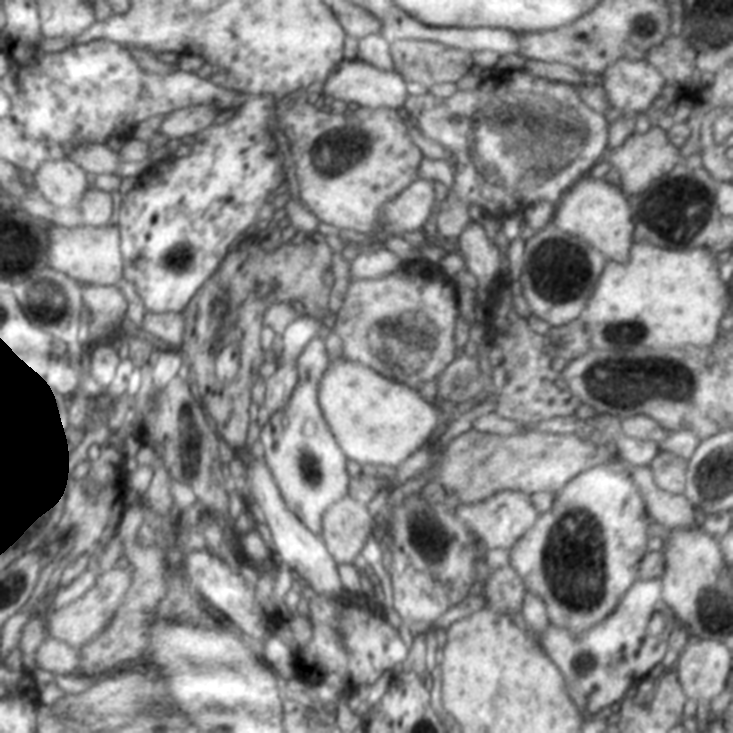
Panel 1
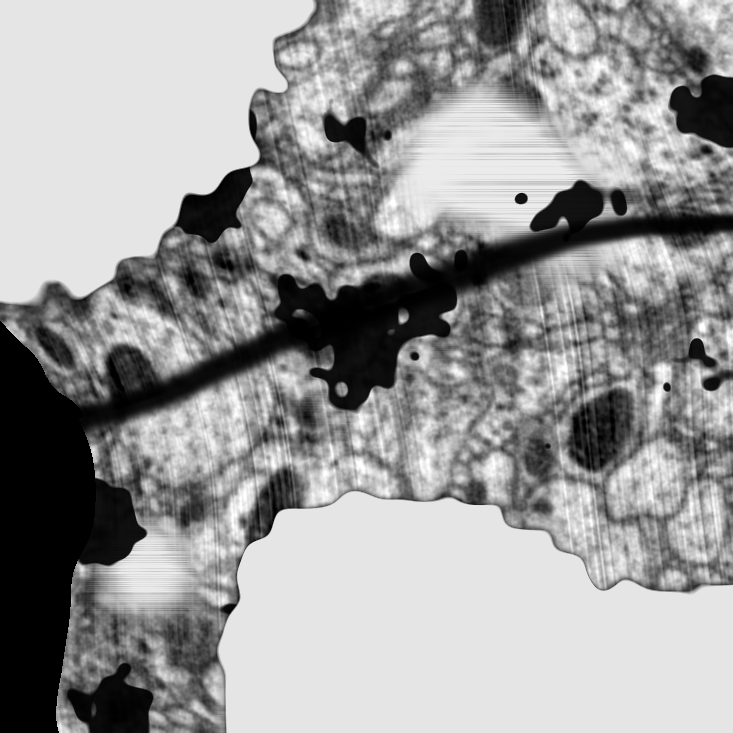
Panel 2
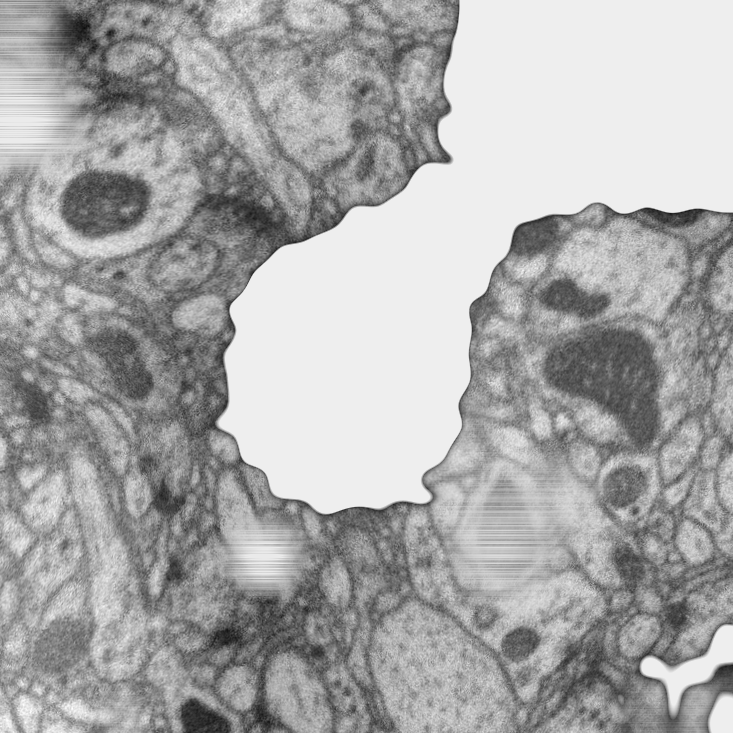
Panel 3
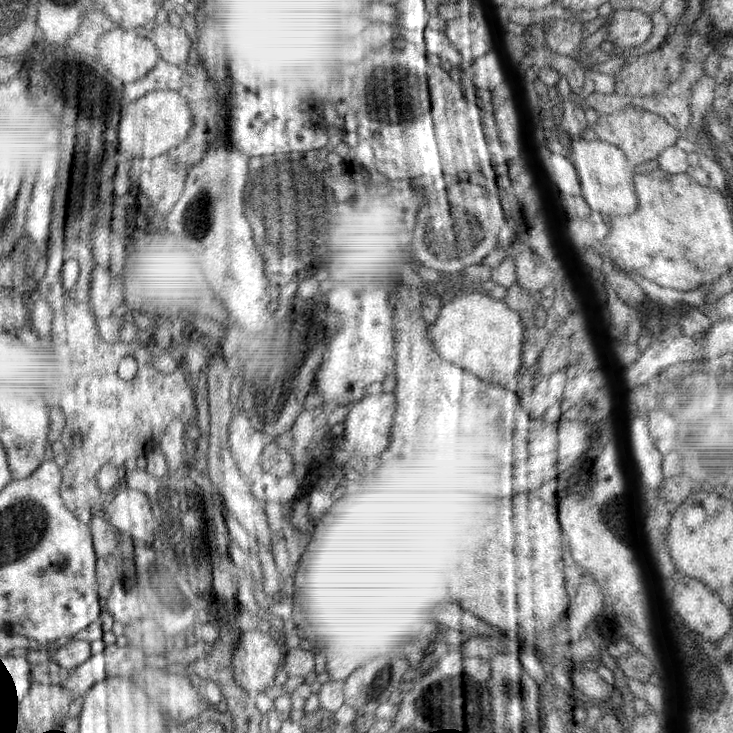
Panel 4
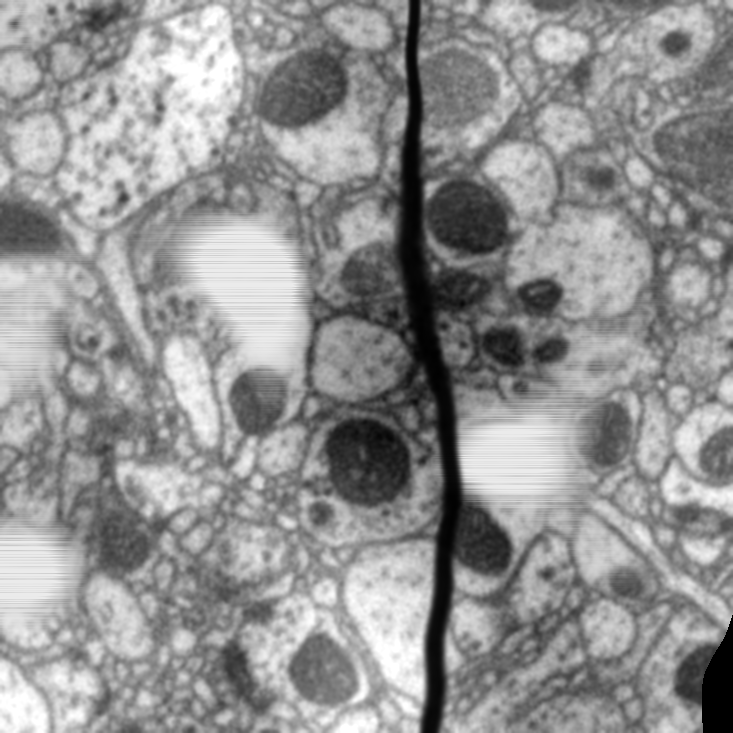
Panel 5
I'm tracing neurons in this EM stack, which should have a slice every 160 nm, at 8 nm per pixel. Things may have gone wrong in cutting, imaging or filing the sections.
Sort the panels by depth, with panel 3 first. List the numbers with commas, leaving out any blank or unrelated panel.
3, 1, 5, 2, 4

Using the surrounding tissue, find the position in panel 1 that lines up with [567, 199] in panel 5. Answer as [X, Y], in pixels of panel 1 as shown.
[655, 240]

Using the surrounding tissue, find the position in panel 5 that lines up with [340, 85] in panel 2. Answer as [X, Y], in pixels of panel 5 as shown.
[69, 390]

